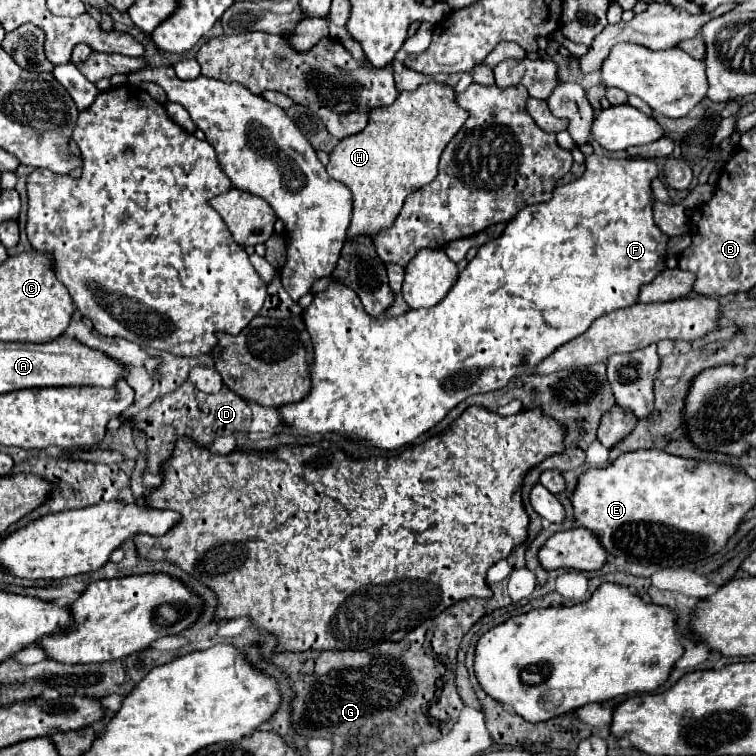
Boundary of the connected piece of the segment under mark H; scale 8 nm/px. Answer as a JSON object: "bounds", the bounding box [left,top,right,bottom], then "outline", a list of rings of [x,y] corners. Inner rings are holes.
{"bounds":[327,81,469,237],"outline":[[[429,81],[415,91],[401,91],[393,105],[373,109],[373,113],[369,113],[369,123],[361,133],[339,141],[331,151],[327,173],[347,185],[353,193],[349,237],[373,237],[381,229],[393,225],[407,195],[437,177],[439,157],[467,117],[469,113],[457,105],[453,87]]]}

